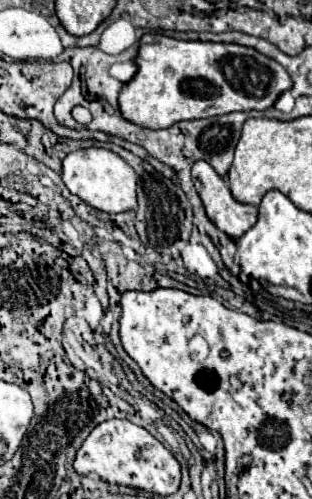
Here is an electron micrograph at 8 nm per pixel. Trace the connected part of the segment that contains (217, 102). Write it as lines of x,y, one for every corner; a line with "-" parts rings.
145,33
133,61
137,73
121,89
119,113
123,119
149,129
233,111
265,111
283,91
293,87
289,73
275,59
235,43
179,41
161,33

